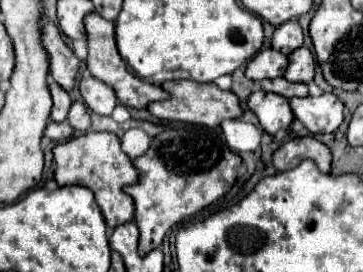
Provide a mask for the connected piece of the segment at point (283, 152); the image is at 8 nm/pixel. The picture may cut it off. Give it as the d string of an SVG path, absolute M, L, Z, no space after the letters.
M306 136L306 138L294 138L284 142L272 156L272 164L278 172L290 170L302 160L312 160L322 172L328 172L332 164L332 154L322 142Z

